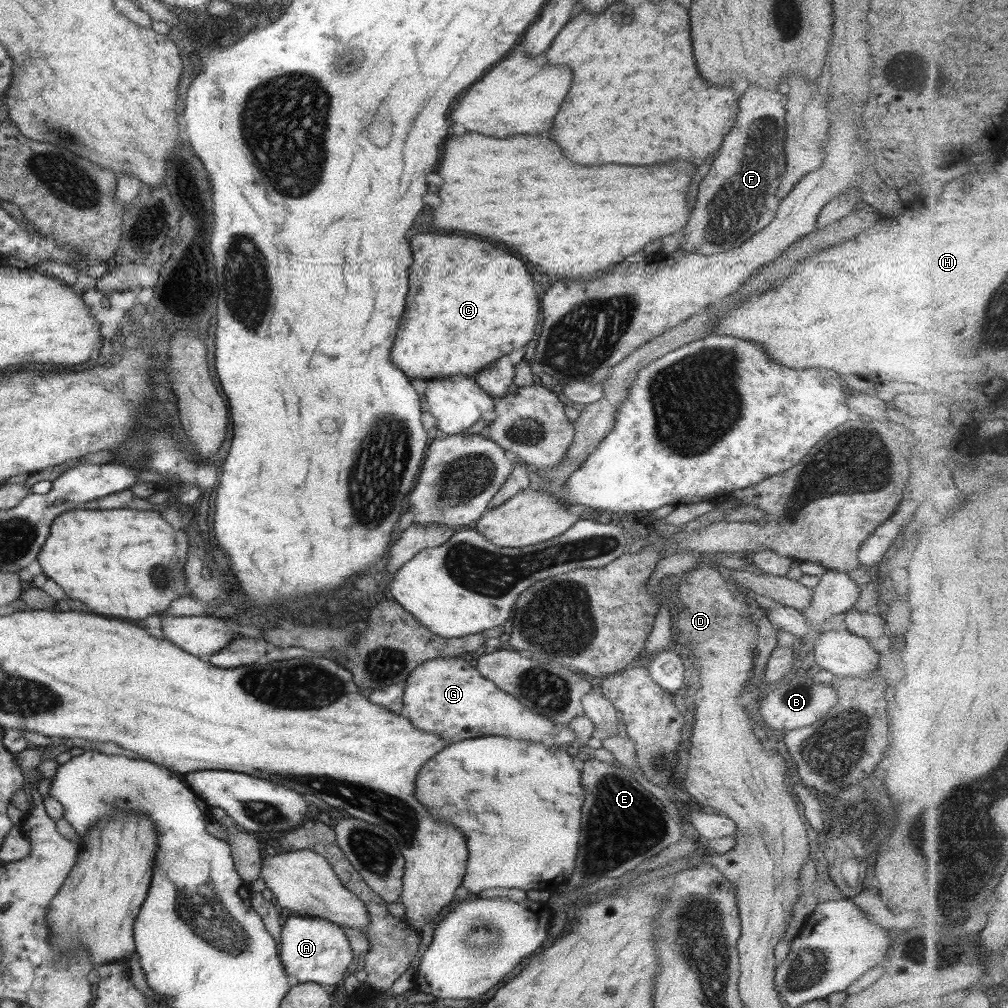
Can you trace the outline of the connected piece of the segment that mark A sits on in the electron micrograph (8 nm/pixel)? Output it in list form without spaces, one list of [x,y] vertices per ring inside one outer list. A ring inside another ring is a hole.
[[[289,915],[285,917],[279,936],[279,962],[292,983],[336,985],[342,982],[349,962],[353,960],[349,941],[339,927],[323,919]]]

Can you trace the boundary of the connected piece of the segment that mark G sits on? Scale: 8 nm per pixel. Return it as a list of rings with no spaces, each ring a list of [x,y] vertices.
[[[434,658],[422,662],[417,668],[409,672],[405,679],[401,702],[402,712],[407,712],[405,718],[411,716],[409,720],[417,730],[433,732],[433,734],[437,734],[445,740],[451,740],[451,742],[493,735],[539,742],[549,747],[553,744],[555,734],[560,730],[560,727],[553,724],[549,718],[531,712],[529,708],[519,704],[513,695],[498,689],[463,658]]]

